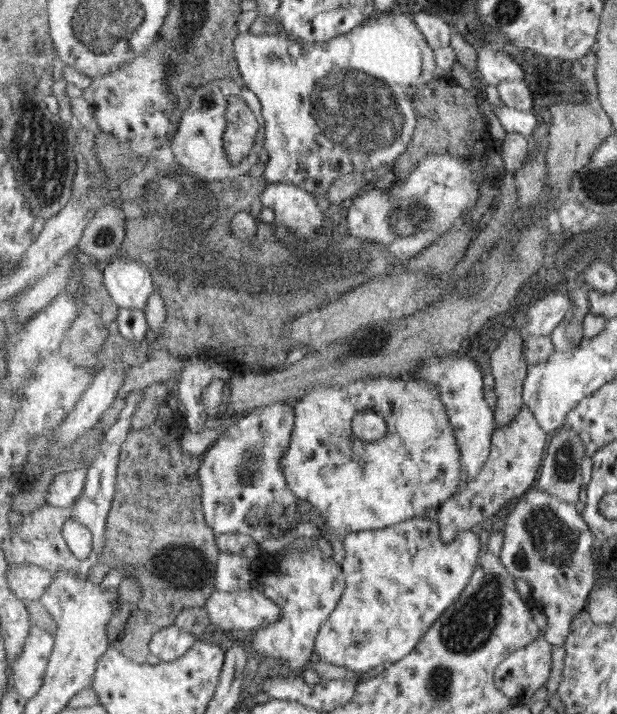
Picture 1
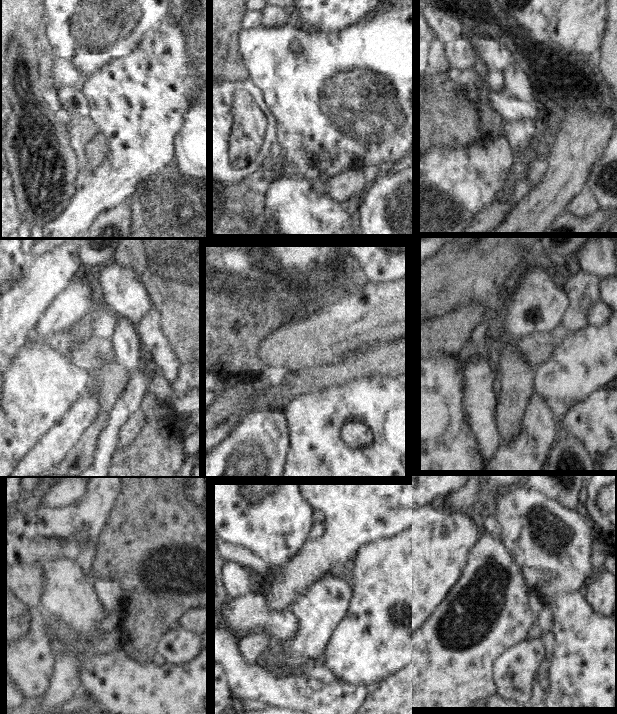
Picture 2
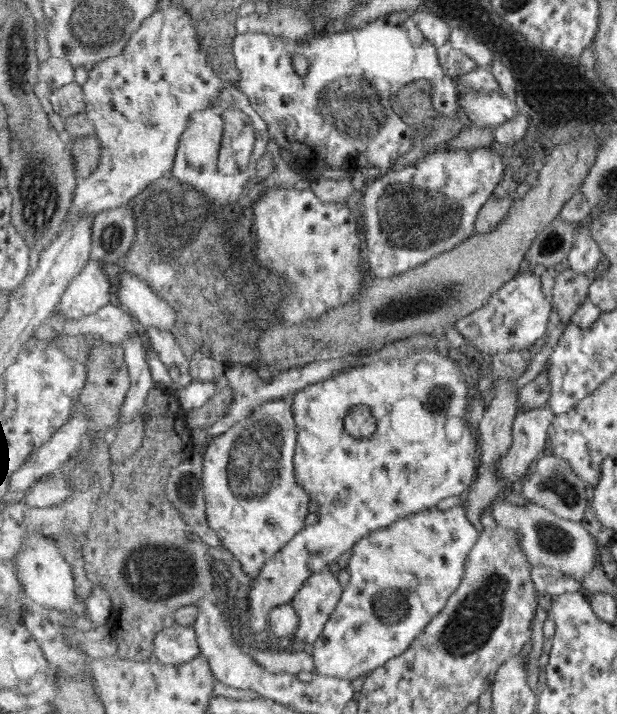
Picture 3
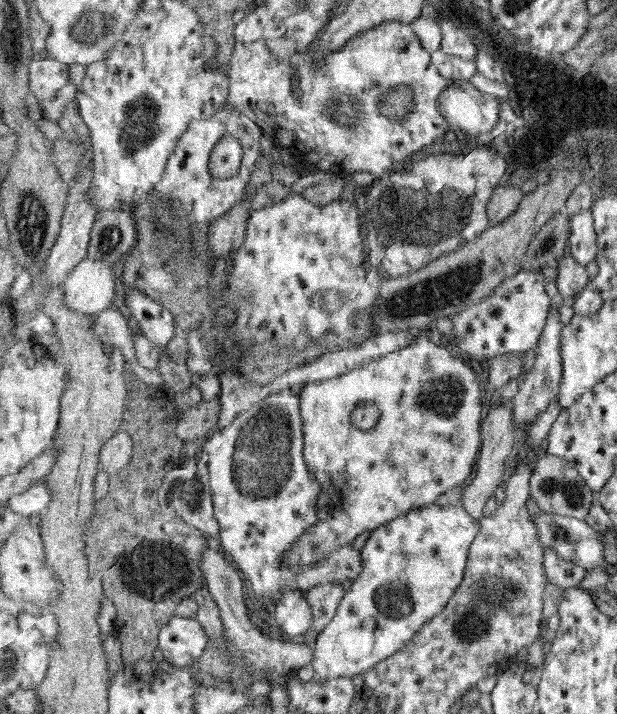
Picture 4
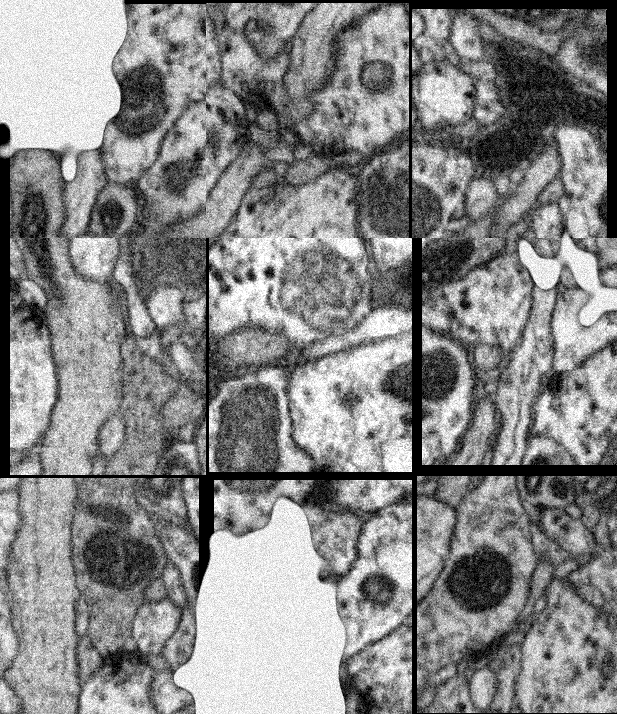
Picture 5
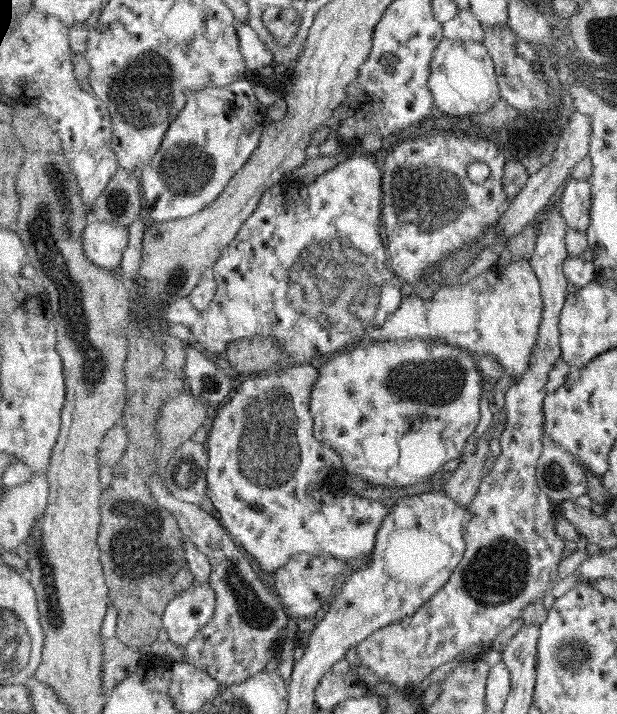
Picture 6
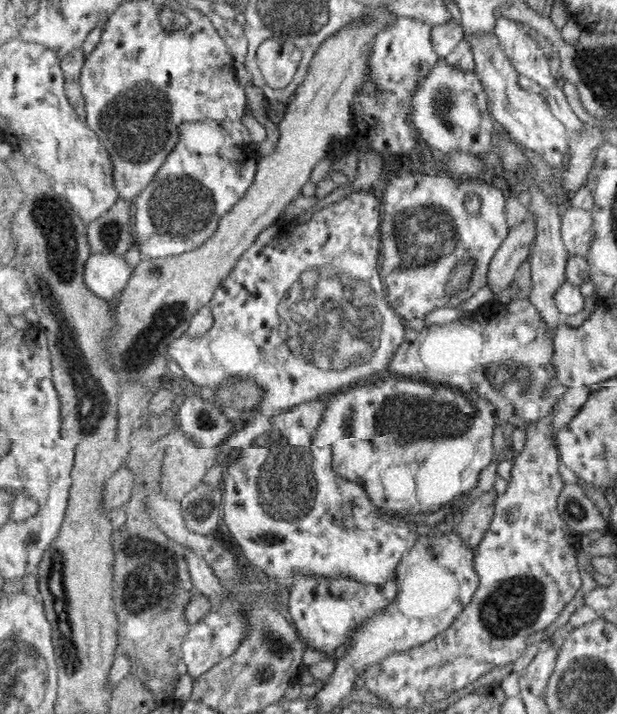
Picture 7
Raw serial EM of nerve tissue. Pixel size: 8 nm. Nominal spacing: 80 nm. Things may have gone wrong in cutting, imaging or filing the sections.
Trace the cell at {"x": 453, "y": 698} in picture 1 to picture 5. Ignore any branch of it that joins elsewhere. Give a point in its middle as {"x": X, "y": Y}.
{"x": 486, "y": 585}

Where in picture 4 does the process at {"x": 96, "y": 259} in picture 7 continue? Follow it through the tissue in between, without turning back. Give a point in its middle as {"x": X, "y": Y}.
{"x": 91, "y": 289}

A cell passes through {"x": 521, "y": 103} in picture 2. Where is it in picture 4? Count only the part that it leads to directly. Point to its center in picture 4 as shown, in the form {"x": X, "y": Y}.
{"x": 469, "y": 111}

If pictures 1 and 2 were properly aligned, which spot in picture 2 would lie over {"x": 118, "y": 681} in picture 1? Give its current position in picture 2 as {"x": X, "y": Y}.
{"x": 124, "y": 682}

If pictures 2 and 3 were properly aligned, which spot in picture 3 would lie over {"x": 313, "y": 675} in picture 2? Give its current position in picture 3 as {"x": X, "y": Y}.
{"x": 304, "y": 667}

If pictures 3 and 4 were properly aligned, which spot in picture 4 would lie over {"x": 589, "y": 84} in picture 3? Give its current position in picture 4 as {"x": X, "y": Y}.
{"x": 594, "y": 79}

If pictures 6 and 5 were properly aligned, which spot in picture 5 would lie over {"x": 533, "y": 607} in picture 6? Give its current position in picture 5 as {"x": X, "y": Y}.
{"x": 514, "y": 615}

